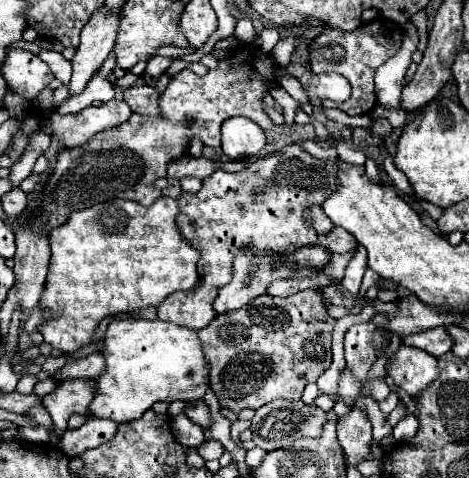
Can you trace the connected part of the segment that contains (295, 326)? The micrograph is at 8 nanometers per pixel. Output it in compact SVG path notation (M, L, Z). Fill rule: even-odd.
M310 289L290 297L260 295L238 311L218 315L206 329L198 331L198 337L202 341L206 363L210 365L210 387L216 393L220 407L240 413L246 407L258 409L276 399L300 399L306 383L316 381L332 363L332 327L334 319L328 317L328 307L322 301L322 293Z

